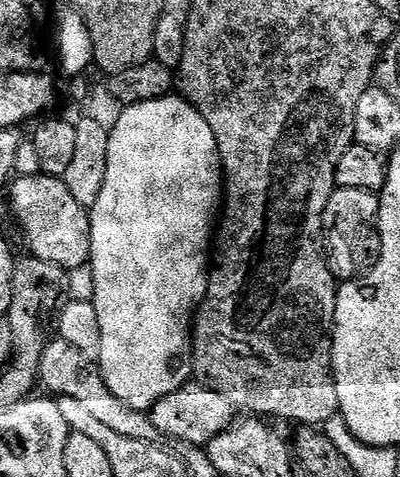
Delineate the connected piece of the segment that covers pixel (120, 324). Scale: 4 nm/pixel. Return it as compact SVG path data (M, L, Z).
M171 94L152 102L132 104L123 107L121 111L118 121L110 128L108 174L104 174L104 190L100 190L100 198L96 198L96 206L89 209L92 226L92 254L88 272L94 275L92 303L96 310L96 318L100 318L100 354L96 358L96 363L108 390L112 390L112 394L116 394L120 402L132 406L132 410L137 412L149 413L150 408L156 402L160 402L160 398L184 386L194 374L192 313L206 297L206 287L210 281L208 257L212 252L212 225L215 223L214 211L217 208L219 211L220 201L224 196L224 177L218 158L216 134L212 134L212 126L208 126L208 122L204 122L202 115L188 101L182 99L181 95Z

